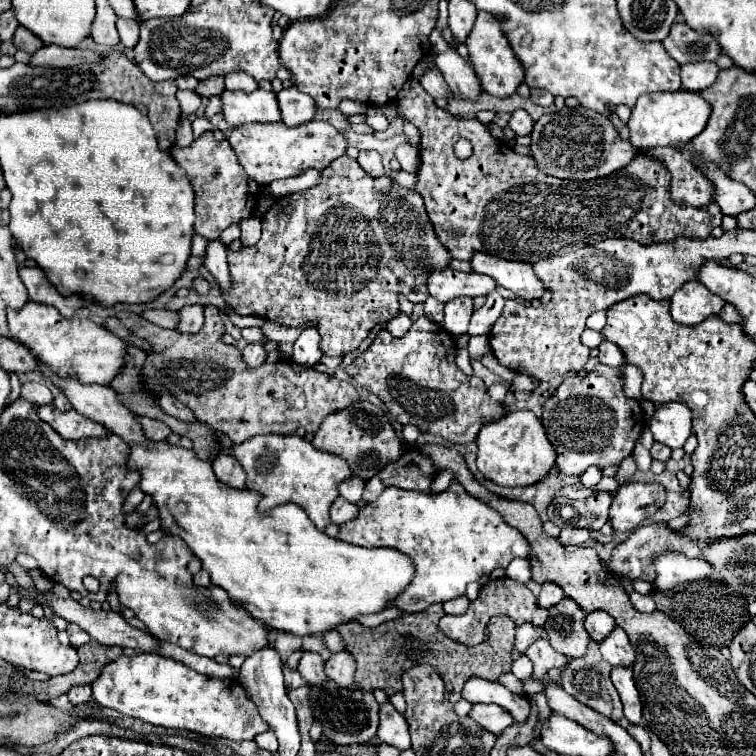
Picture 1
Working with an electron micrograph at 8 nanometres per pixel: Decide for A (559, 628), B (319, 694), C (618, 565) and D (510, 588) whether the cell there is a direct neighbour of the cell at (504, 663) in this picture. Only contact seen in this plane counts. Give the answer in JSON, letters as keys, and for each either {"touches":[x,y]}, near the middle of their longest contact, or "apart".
{"A":"apart","B":{"touches":[365,690]},"C":"apart","D":{"touches":[504,615]}}

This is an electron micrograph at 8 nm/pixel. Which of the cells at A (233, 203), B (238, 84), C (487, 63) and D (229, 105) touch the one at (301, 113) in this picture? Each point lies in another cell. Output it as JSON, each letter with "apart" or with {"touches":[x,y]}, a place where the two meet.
{"A":"apart","B":"apart","C":"apart","D":{"touches":[279,108]}}

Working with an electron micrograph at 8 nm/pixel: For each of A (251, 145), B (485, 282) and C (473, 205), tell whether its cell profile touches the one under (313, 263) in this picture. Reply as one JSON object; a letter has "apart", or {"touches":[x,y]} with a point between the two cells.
{"A":{"touches":[332,161]},"B":{"touches":[428,277]},"C":{"touches":[431,224]}}

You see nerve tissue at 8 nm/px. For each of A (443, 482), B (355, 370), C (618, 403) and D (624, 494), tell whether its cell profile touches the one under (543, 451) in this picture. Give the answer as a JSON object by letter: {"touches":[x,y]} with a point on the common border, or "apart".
{"A":"apart","B":{"touches":[487,422]},"C":{"touches":[549,442]},"D":"apart"}

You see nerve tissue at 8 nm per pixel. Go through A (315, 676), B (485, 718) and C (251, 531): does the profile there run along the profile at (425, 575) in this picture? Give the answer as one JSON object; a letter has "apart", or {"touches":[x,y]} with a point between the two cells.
{"A":"apart","B":"apart","C":{"touches":[392,548]}}

